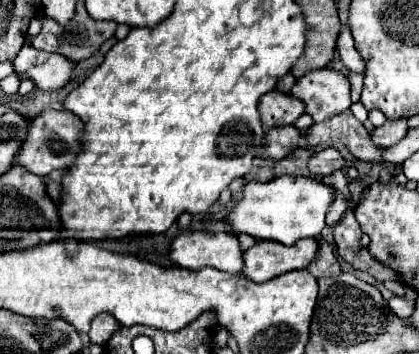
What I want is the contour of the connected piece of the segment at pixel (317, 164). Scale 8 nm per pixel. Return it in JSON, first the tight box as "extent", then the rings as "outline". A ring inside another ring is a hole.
{"extent":[309,147,347,175],"outline":[[[325,147],[313,155],[309,161],[311,175],[327,175],[333,171],[345,171],[347,169],[347,159],[335,149],[335,147]]]}

